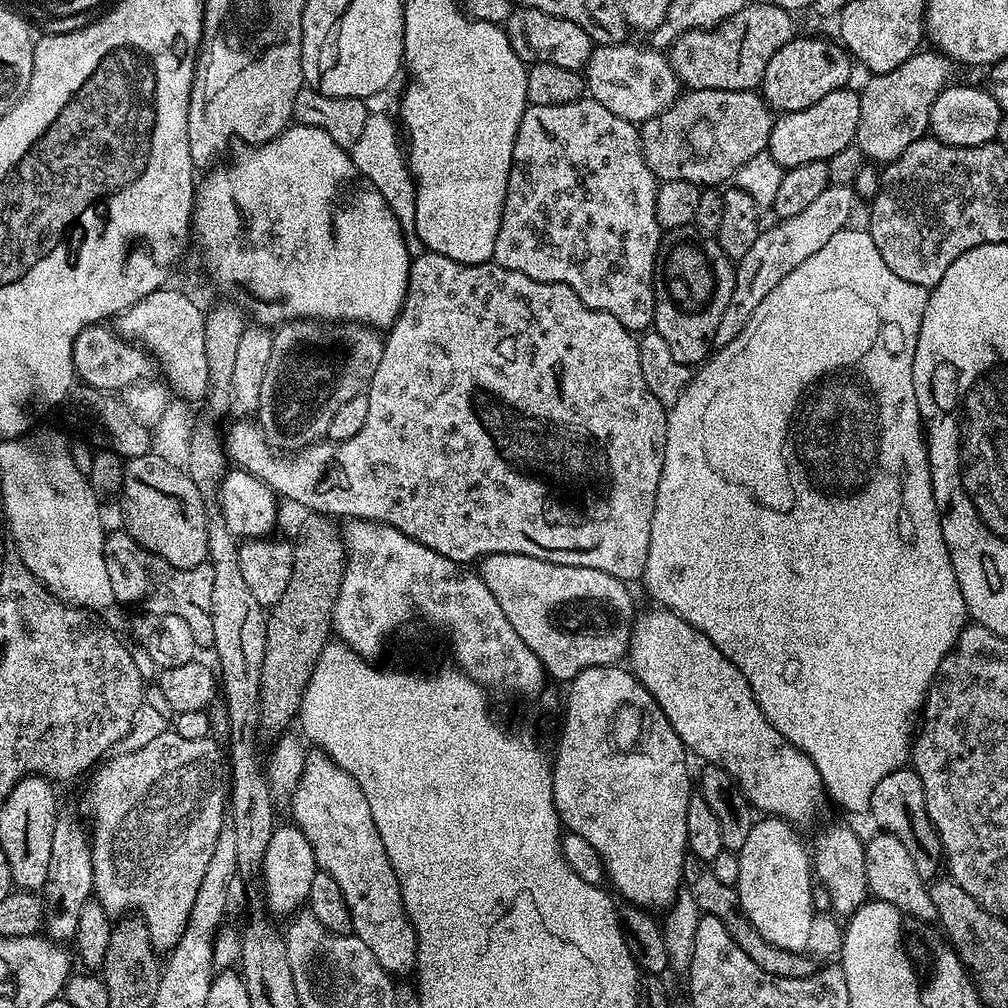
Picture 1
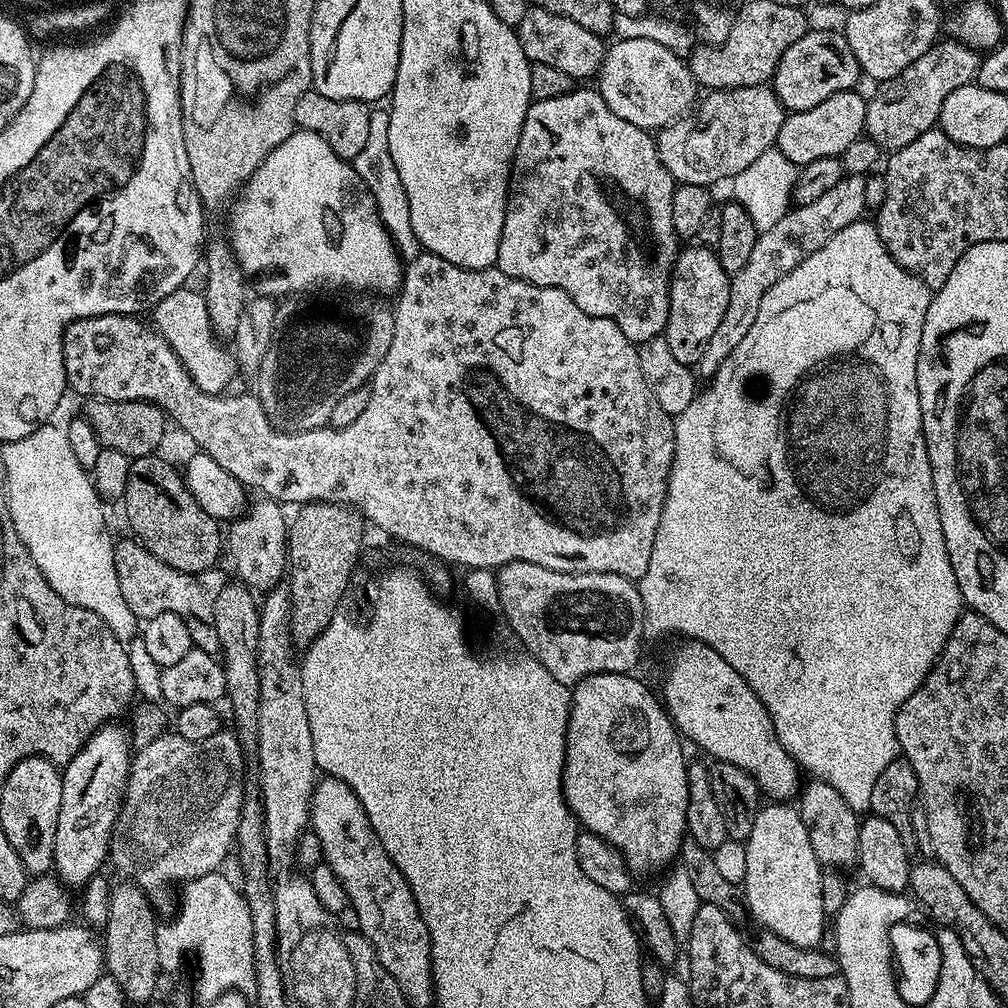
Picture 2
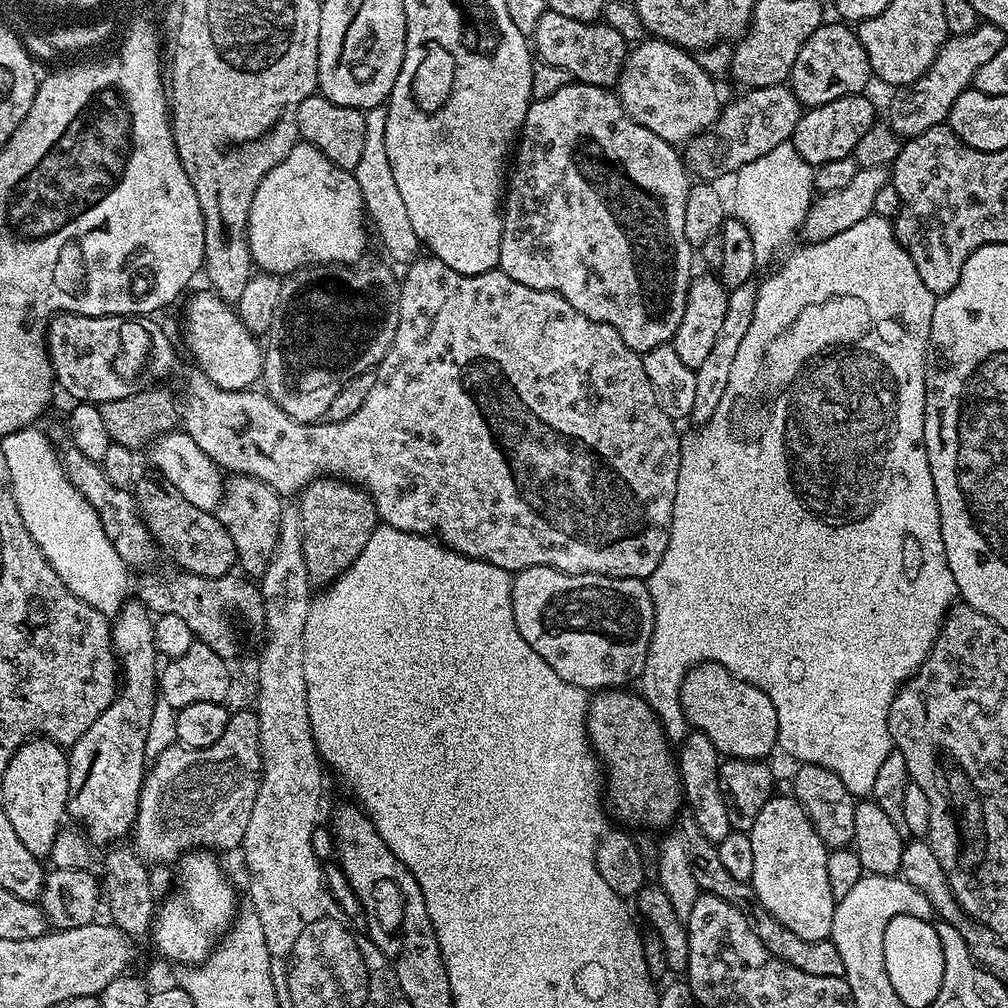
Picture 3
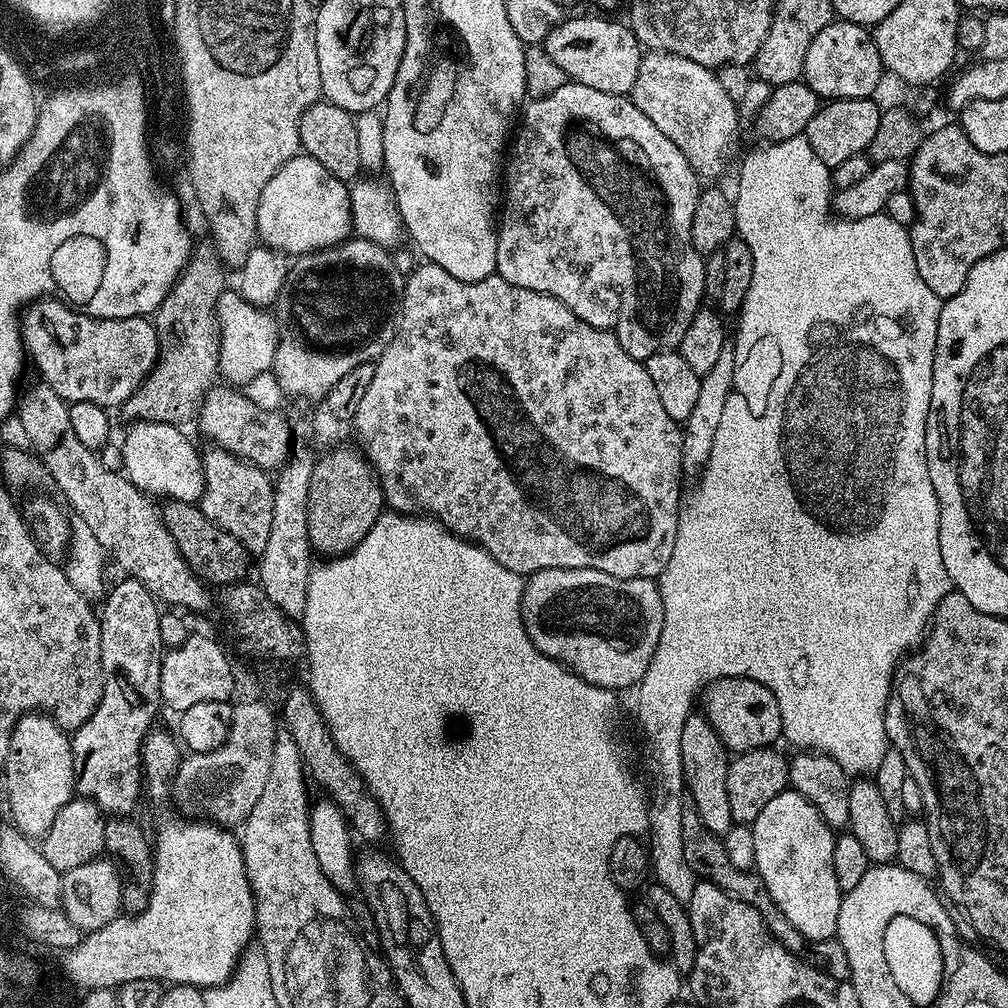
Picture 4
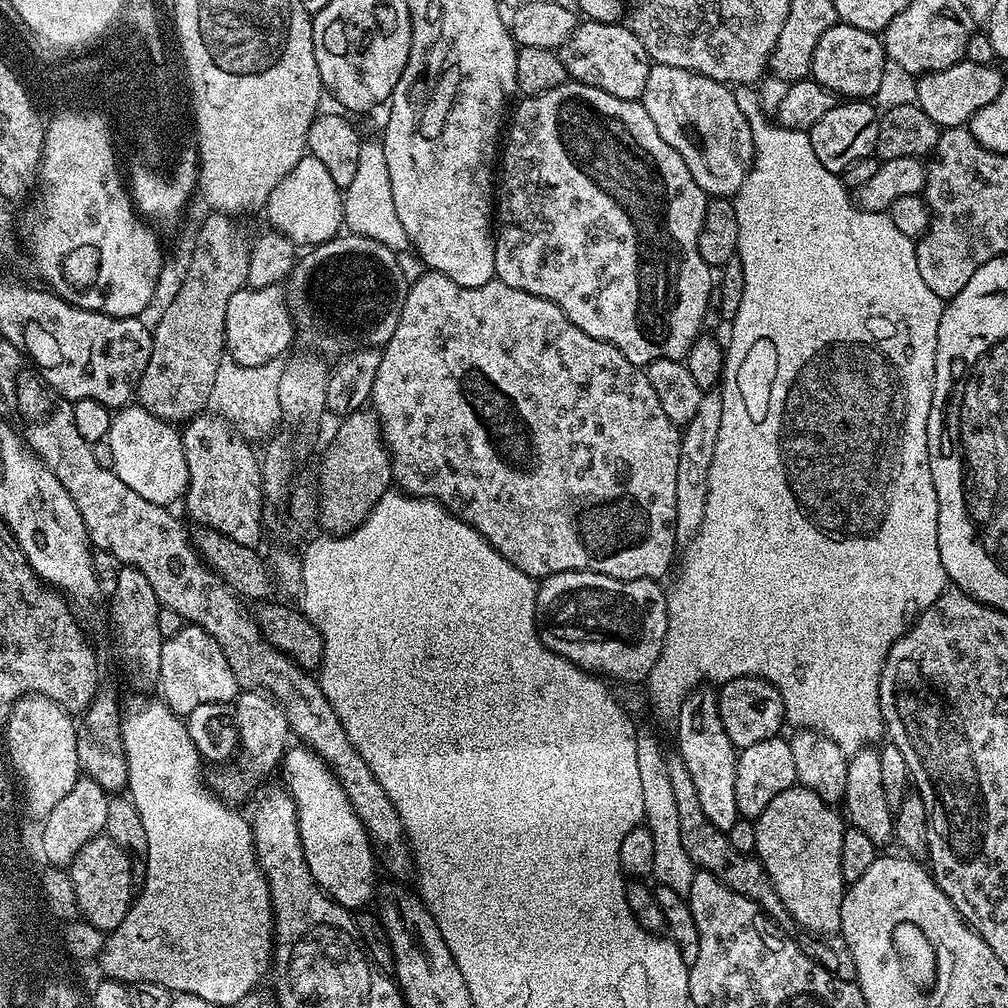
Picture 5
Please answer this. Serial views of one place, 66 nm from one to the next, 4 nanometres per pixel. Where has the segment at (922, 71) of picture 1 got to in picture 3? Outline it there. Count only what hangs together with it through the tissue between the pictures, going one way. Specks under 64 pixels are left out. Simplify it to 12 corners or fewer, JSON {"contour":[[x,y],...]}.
{"contour":[[989,22],[949,36],[886,116],[901,138],[945,123],[1005,43]]}

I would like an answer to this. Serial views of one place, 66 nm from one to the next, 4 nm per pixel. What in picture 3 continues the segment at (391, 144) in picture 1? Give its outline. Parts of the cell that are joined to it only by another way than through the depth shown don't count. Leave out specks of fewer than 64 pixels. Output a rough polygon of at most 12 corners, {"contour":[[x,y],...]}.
{"contour":[[387,107],[364,112],[355,170],[387,259],[407,266],[422,245],[386,154]]}

